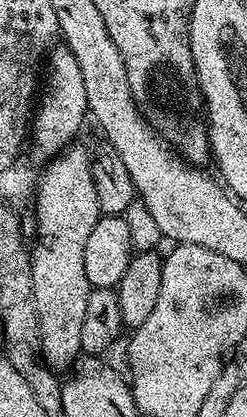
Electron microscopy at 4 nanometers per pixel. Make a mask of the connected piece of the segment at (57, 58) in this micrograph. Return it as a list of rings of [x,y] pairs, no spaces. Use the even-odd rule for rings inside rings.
[[[66,46],[52,47],[45,60],[45,79],[41,95],[33,112],[33,131],[29,140],[41,155],[54,158],[72,143],[71,140],[83,128],[83,115],[88,115],[84,79],[77,60]]]

